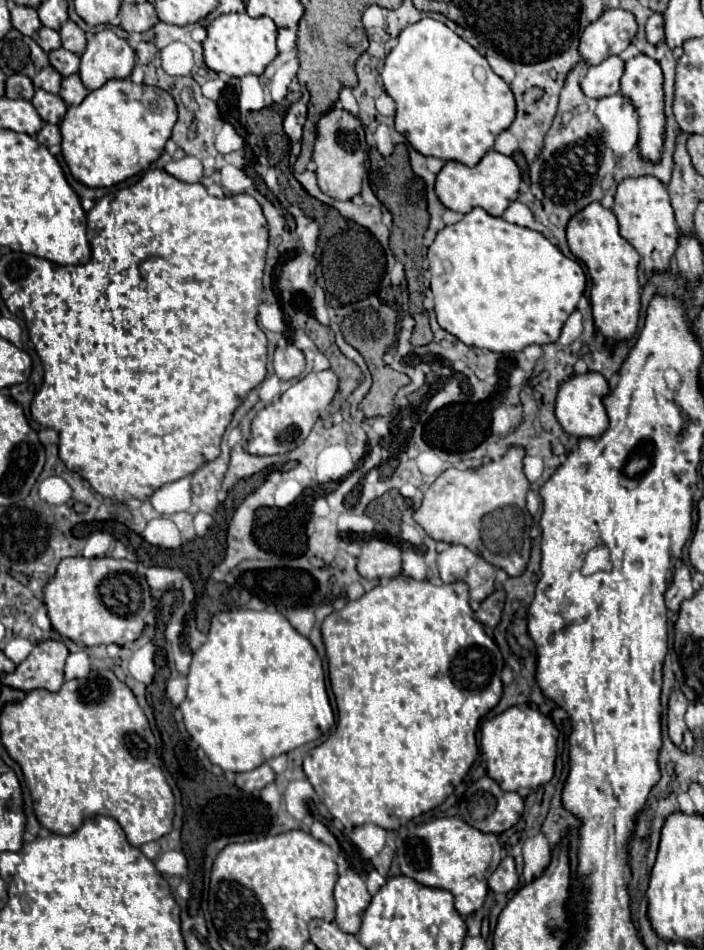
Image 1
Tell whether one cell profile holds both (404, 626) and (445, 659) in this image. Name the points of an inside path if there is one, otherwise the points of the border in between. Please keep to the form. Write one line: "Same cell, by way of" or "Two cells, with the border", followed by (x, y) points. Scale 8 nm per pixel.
Same cell, by way of (439, 641)

